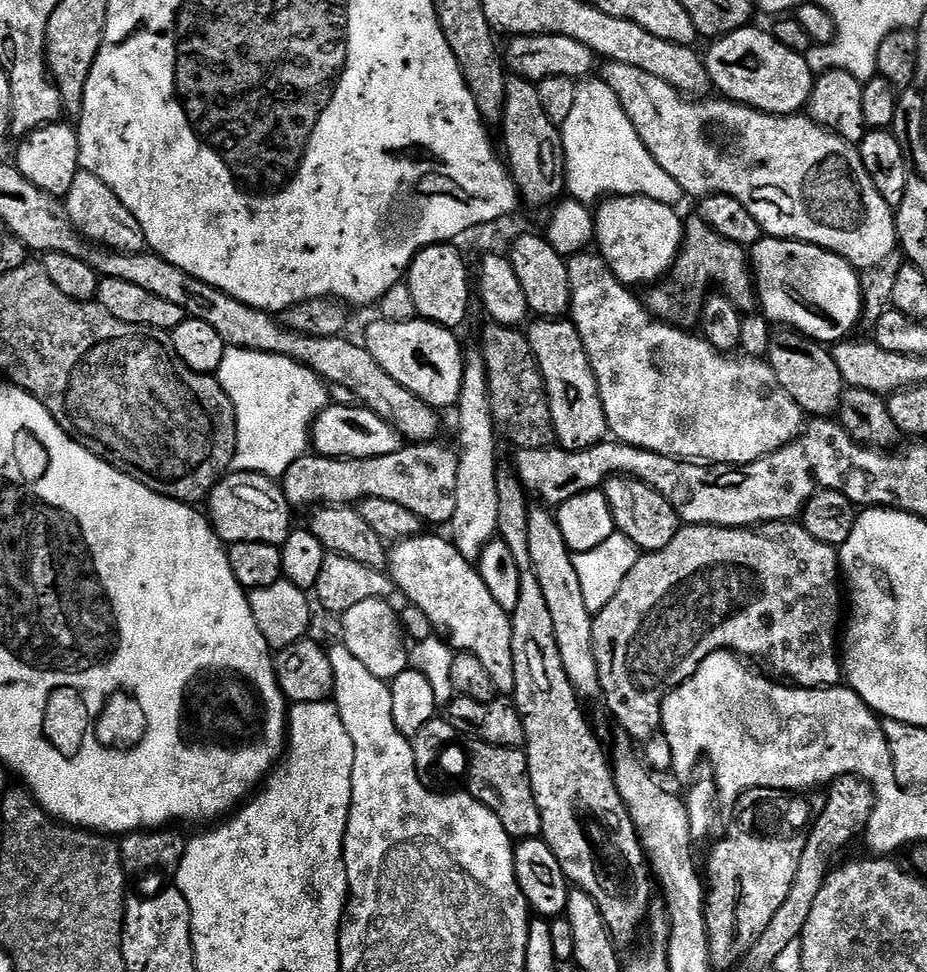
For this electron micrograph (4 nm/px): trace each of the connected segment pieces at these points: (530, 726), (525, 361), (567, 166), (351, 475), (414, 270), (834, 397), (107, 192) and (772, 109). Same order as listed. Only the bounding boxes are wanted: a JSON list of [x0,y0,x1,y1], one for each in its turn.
[[496,467,650,941],[478,322,556,449],[560,78,682,206],[282,442,460,525],[406,242,474,330],[766,326,846,418],[66,170,145,252],[703,26,814,116]]

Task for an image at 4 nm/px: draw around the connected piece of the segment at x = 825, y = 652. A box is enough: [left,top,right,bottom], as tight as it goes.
[592,522,842,742]

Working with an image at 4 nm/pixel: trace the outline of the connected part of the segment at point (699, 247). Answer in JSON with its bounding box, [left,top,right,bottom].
[643,214,754,330]

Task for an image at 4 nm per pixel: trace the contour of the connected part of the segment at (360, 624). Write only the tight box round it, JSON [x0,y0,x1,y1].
[340,599,410,682]

